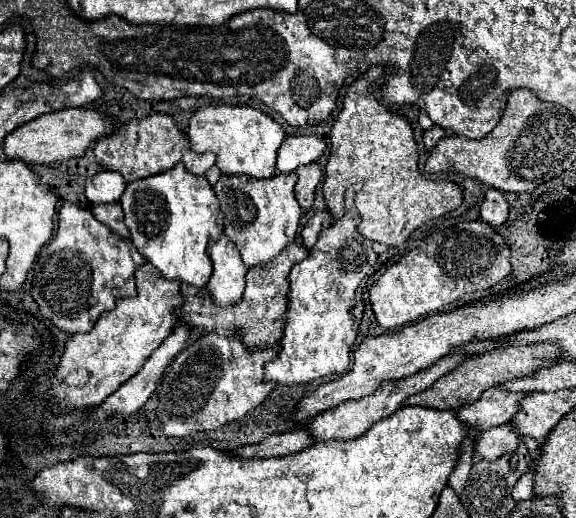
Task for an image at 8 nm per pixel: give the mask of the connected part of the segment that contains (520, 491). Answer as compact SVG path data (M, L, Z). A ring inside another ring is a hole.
M530 468L530 476L522 476L522 480L516 482L516 486L514 486L514 490L512 490L512 498L514 498L516 502L534 496L534 490L532 490L532 472L534 472L534 470Z

